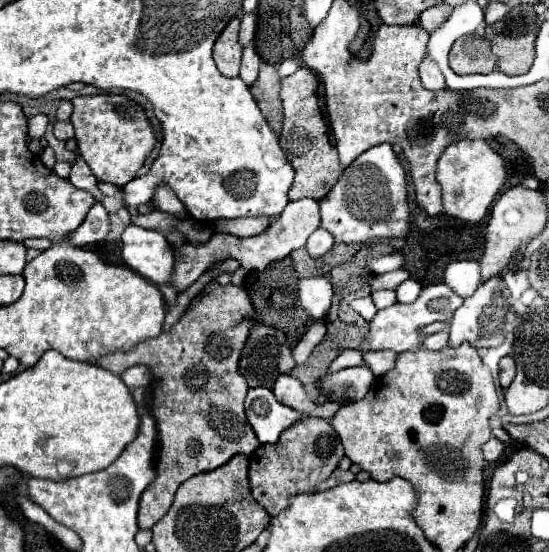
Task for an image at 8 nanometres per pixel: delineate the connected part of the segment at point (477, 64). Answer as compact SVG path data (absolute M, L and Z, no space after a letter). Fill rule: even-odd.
M479 34L461 36L449 52L449 66L457 74L487 74L495 70L495 64L489 40Z

